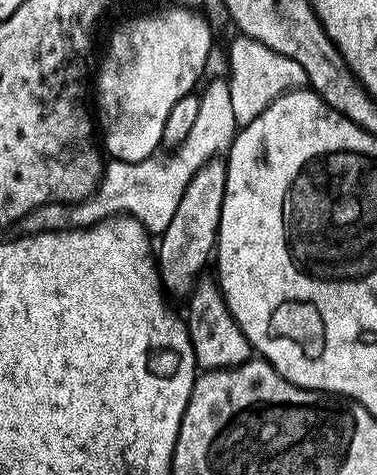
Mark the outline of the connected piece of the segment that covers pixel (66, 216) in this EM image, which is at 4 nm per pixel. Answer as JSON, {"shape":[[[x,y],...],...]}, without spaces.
{"shape":[[[109,159],[104,165],[104,177],[100,179],[100,184],[89,194],[85,200],[79,200],[77,204],[43,204],[34,210],[30,210],[30,214],[26,214],[20,219],[18,228],[21,233],[31,234],[34,232],[64,232],[67,228],[93,228],[98,222],[108,220],[112,216],[132,216],[144,229],[150,234],[159,234],[166,230],[166,226],[170,226],[171,220],[174,218],[174,213],[178,211],[178,202],[182,199],[182,194],[186,194],[186,186],[190,186],[190,182],[194,178],[196,168],[148,168],[152,166],[142,166],[138,162],[122,162],[121,160]]]}

